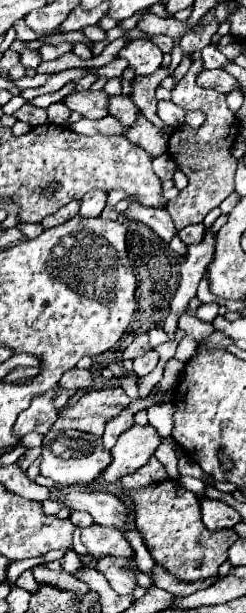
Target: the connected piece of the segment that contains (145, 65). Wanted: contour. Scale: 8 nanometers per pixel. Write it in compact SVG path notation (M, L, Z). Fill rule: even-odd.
M128 41L118 57L126 59L138 75L154 73L162 63L162 51L152 41Z

